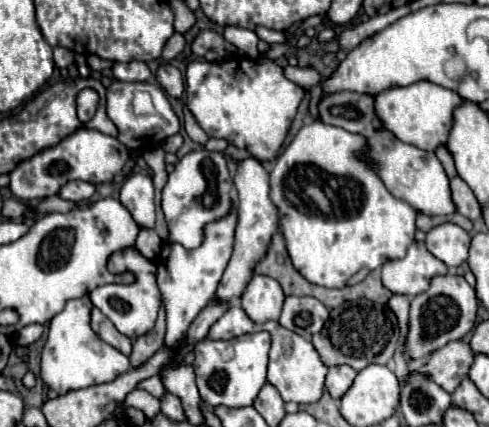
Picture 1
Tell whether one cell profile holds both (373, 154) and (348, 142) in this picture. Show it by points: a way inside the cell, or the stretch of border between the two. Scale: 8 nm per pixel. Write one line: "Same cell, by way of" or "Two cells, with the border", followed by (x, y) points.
Two cells, with the border (328, 124), (365, 137), (365, 149), (360, 149), (355, 156), (366, 162), (382, 181)

